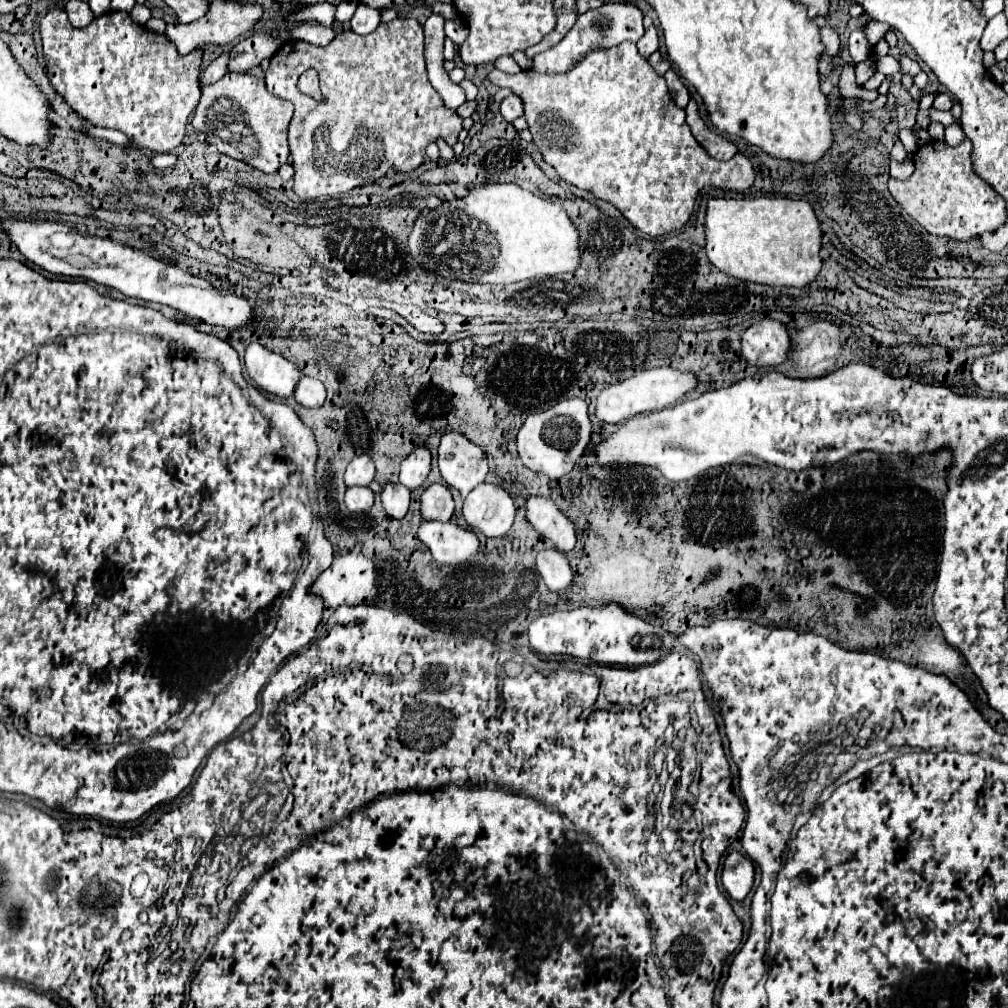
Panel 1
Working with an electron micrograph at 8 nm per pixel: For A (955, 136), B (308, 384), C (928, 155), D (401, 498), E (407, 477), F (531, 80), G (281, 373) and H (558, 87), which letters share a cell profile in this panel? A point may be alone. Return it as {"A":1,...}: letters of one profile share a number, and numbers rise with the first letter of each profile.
{"A":1,"B":2,"C":3,"D":4,"E":5,"F":6,"G":7,"H":6}

